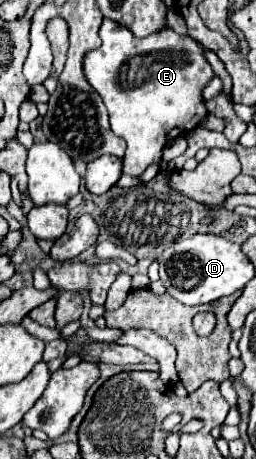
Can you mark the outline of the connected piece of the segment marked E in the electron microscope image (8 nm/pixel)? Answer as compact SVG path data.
M104 19L100 37L102 45L86 55L86 79L102 97L110 115L112 131L128 143L124 173L138 177L148 165L162 159L166 143L196 129L208 115L202 89L216 73L204 57L204 45L170 27L138 39L128 27Z

